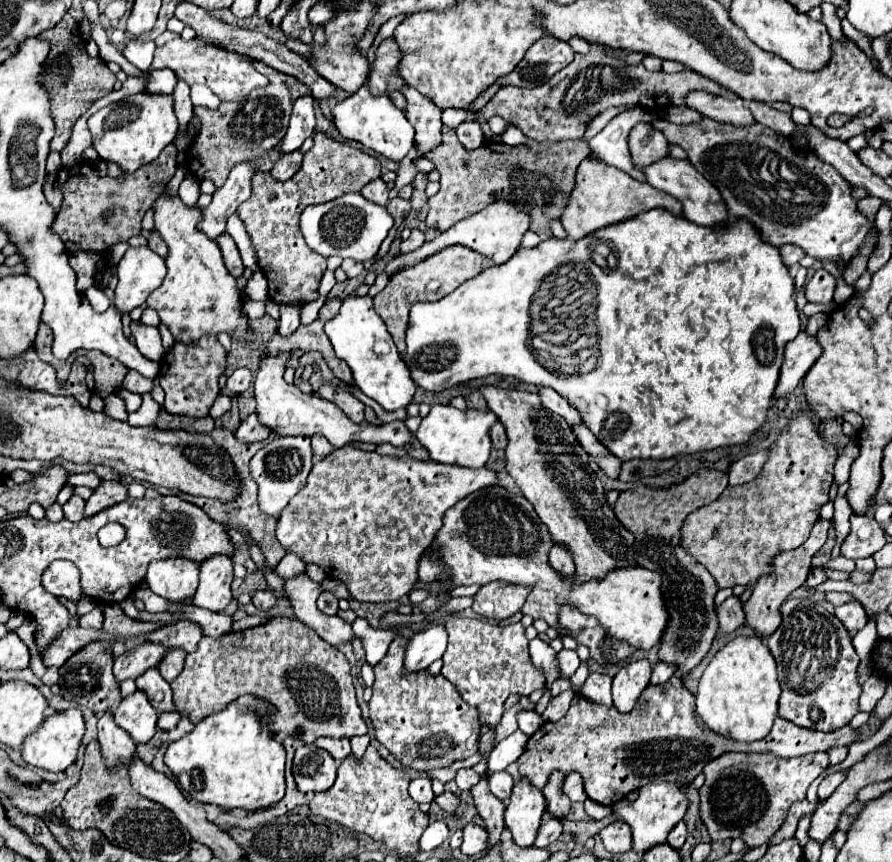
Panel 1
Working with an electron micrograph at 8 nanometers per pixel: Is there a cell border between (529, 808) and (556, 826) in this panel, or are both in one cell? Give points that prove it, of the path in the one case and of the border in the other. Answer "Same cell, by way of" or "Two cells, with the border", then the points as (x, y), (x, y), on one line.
Two cells, with the border (532, 846), (532, 843), (536, 838), (539, 826), (541, 824)

